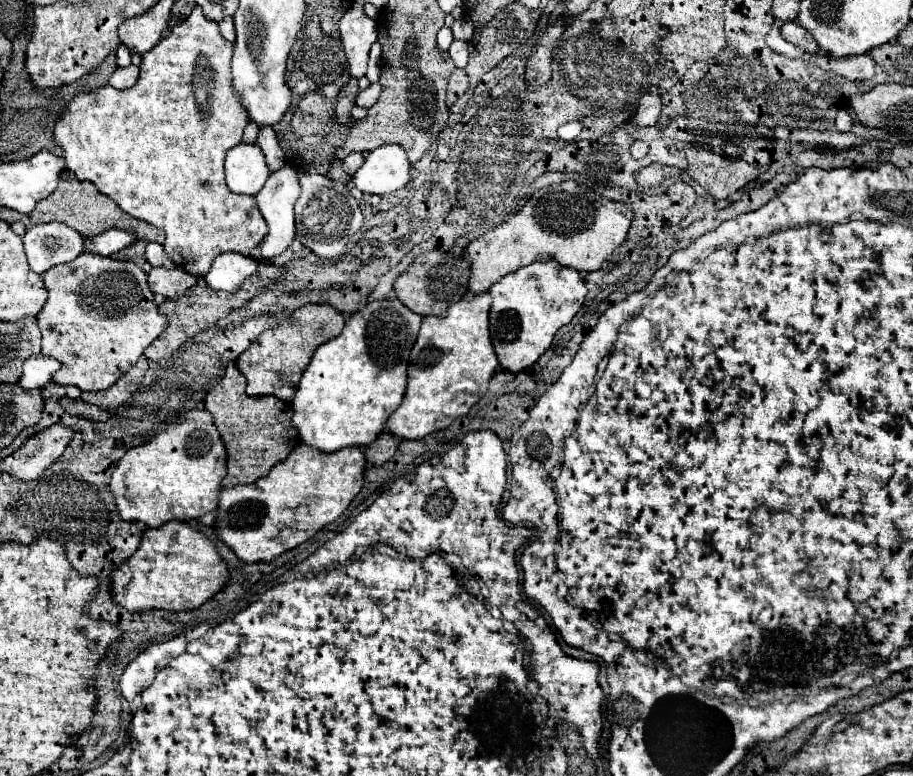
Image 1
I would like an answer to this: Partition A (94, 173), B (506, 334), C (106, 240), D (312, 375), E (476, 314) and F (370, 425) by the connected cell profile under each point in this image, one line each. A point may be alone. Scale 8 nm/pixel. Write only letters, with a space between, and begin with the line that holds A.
A
B
C
D F
E

